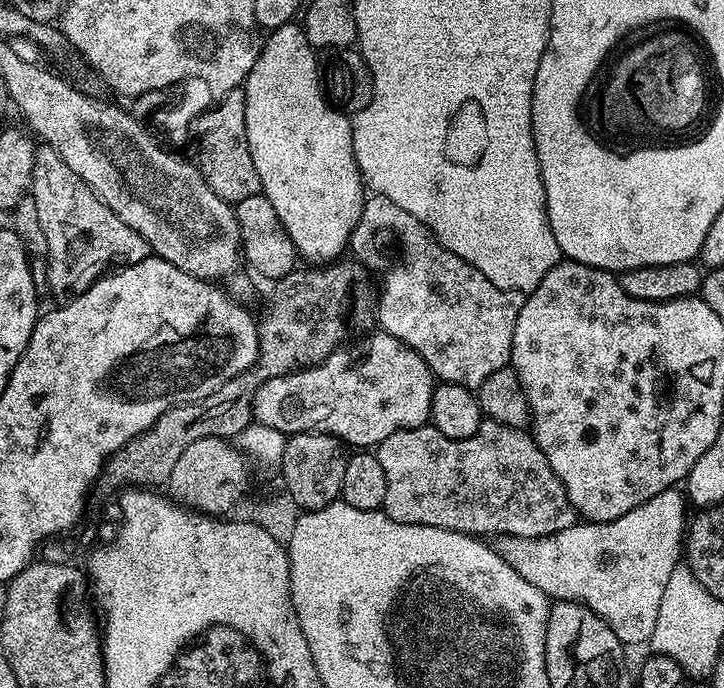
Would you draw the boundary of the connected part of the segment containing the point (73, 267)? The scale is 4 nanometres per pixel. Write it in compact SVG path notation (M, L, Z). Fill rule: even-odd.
M45 143L36 150L30 199L36 204L42 234L46 234L48 286L53 293L74 287L99 264L108 264L111 260L120 260L116 262L125 265L137 264L150 255L146 238L142 238L138 230L130 230L130 226L126 226L106 202L98 199L94 190L90 190L90 186L86 186L86 182L82 182L82 178L78 178L78 174Z

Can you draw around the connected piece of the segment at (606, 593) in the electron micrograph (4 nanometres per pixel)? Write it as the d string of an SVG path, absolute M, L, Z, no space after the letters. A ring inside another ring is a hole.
M679 487L667 488L662 494L642 502L642 506L630 510L630 514L622 514L622 518L597 524L577 522L546 537L497 536L494 547L507 564L514 566L530 586L538 586L545 596L553 601L572 600L575 604L585 604L606 622L606 626L610 626L625 646L647 645L654 634L654 622L658 622L658 606L662 606L666 582L670 582L670 574L674 574L682 560L688 511L685 493Z

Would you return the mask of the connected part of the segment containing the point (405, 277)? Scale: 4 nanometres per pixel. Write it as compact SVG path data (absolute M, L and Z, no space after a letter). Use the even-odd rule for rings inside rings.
M372 194L365 199L362 218L358 218L358 226L354 226L352 231L350 252L353 252L366 267L373 268L376 272L384 272L384 285L379 285L378 299L374 307L374 313L380 319L379 327L388 335L401 340L407 348L413 348L426 362L426 366L430 366L433 377L437 381L445 384L461 384L467 388L479 390L482 382L486 382L486 378L490 378L490 374L494 374L494 370L509 367L514 346L514 322L518 322L518 314L524 305L525 293L518 290L502 290L498 286L494 286L494 282L490 282L490 278L486 278L486 274L478 274L478 270L474 270L474 266L462 262L462 258L458 258L458 254L450 254L450 250L443 248L428 227L422 222L418 222L418 218L414 218L414 214L406 214L406 210L402 210L402 206L390 202L390 198L385 196Z

